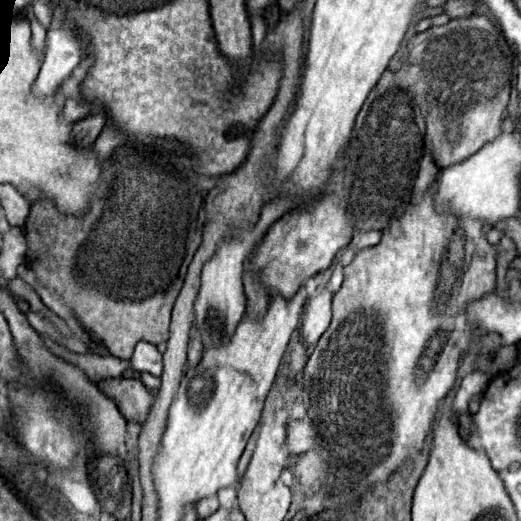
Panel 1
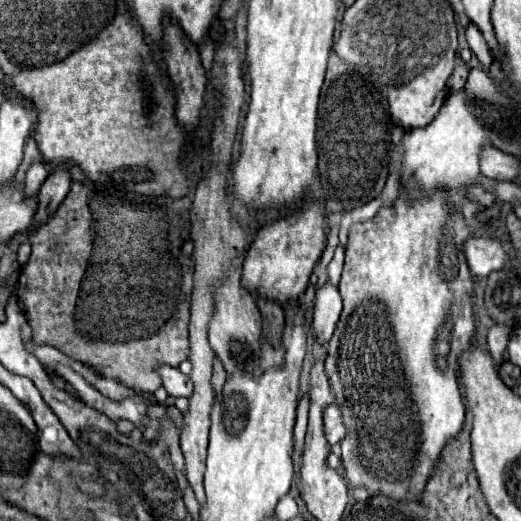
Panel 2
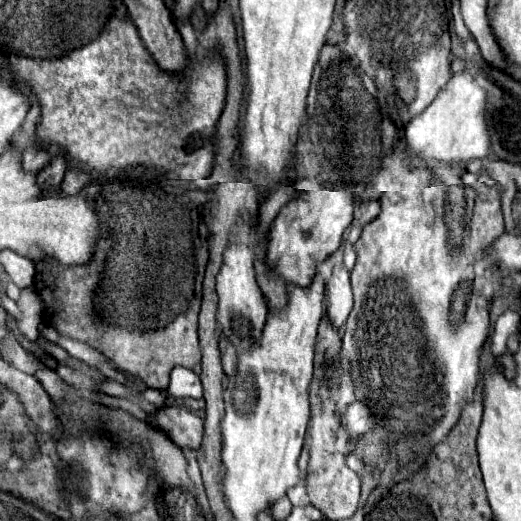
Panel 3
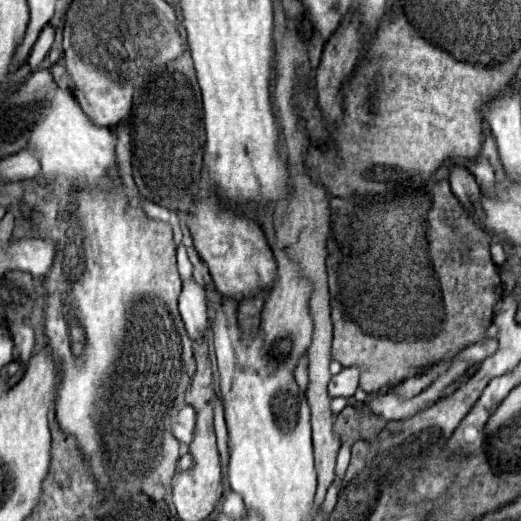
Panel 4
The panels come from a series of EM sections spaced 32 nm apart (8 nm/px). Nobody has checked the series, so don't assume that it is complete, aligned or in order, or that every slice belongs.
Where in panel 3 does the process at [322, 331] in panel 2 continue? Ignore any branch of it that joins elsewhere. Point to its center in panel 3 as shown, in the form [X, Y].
[341, 301]

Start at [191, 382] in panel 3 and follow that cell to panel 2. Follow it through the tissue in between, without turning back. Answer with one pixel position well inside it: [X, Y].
[179, 386]

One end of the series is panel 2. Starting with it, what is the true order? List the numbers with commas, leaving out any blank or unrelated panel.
2, 4, 1, 3

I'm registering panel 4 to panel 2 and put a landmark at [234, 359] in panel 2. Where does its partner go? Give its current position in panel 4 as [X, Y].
[286, 359]

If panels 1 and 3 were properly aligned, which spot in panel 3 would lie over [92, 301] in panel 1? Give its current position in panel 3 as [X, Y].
[118, 341]

